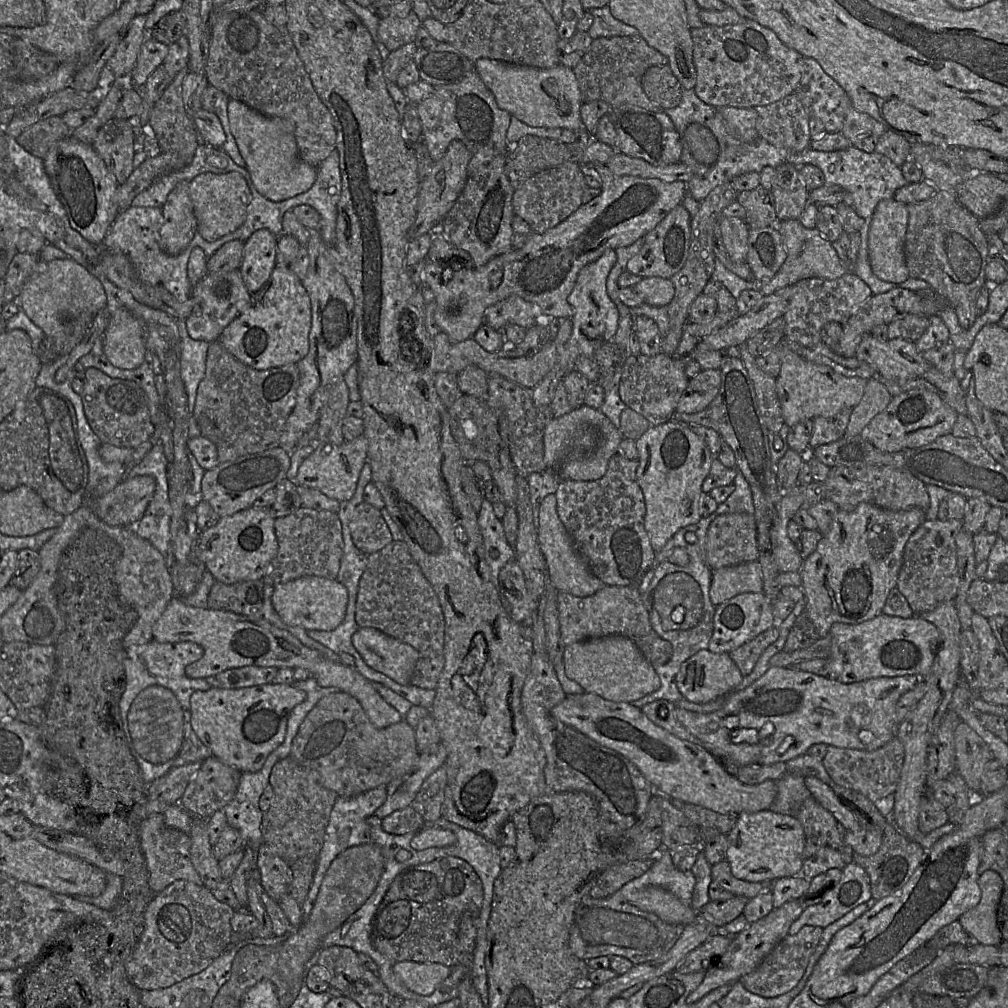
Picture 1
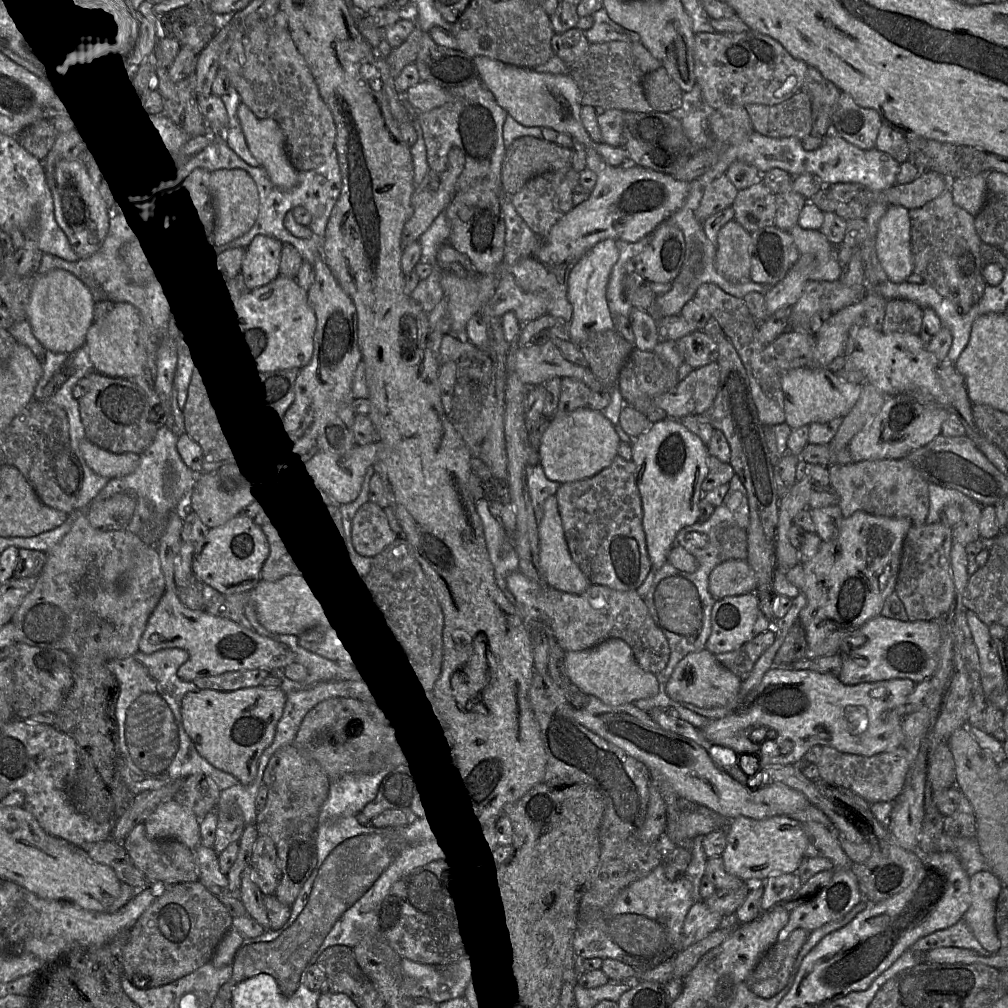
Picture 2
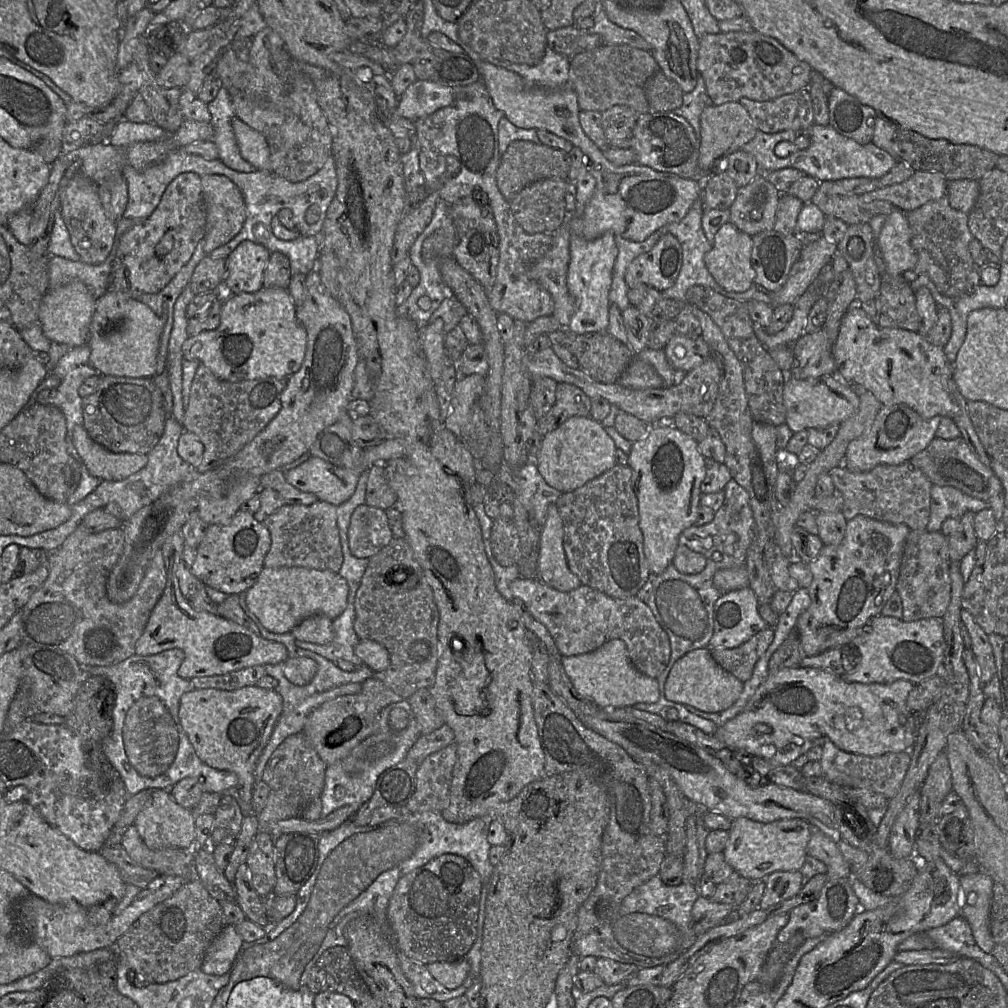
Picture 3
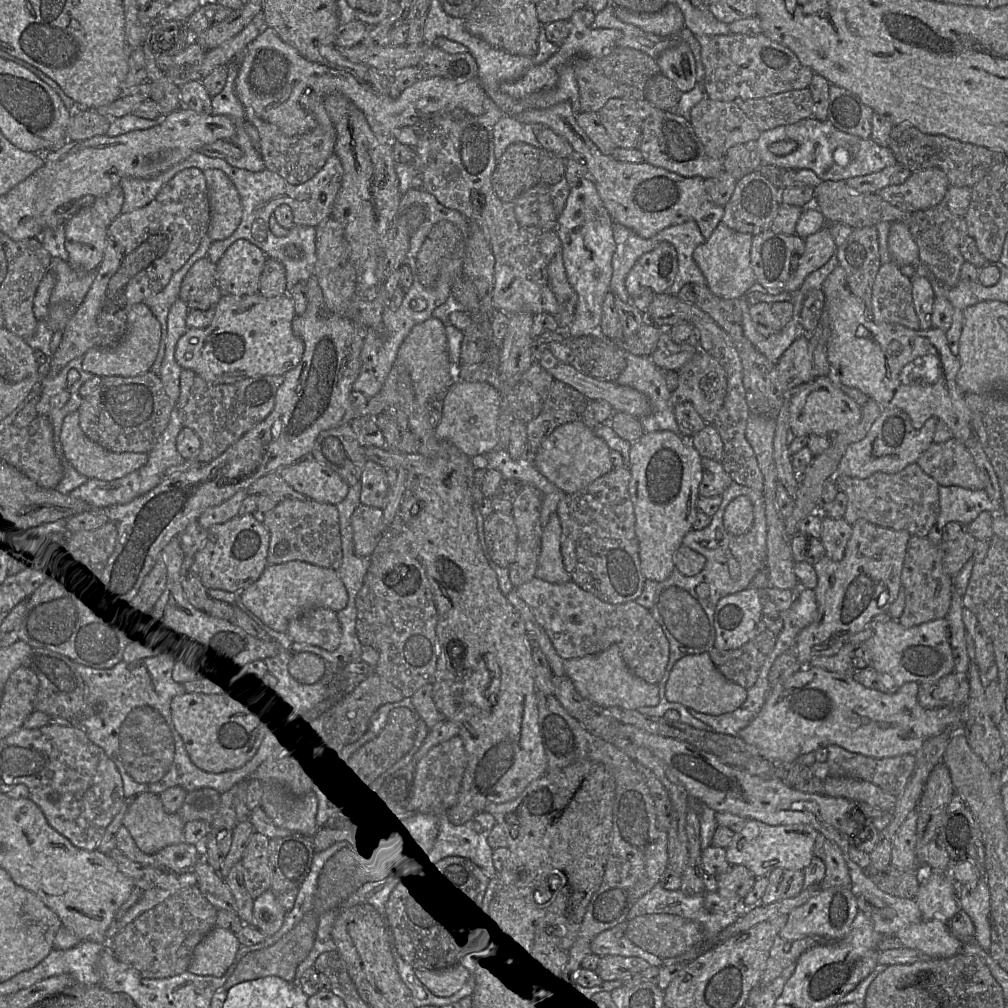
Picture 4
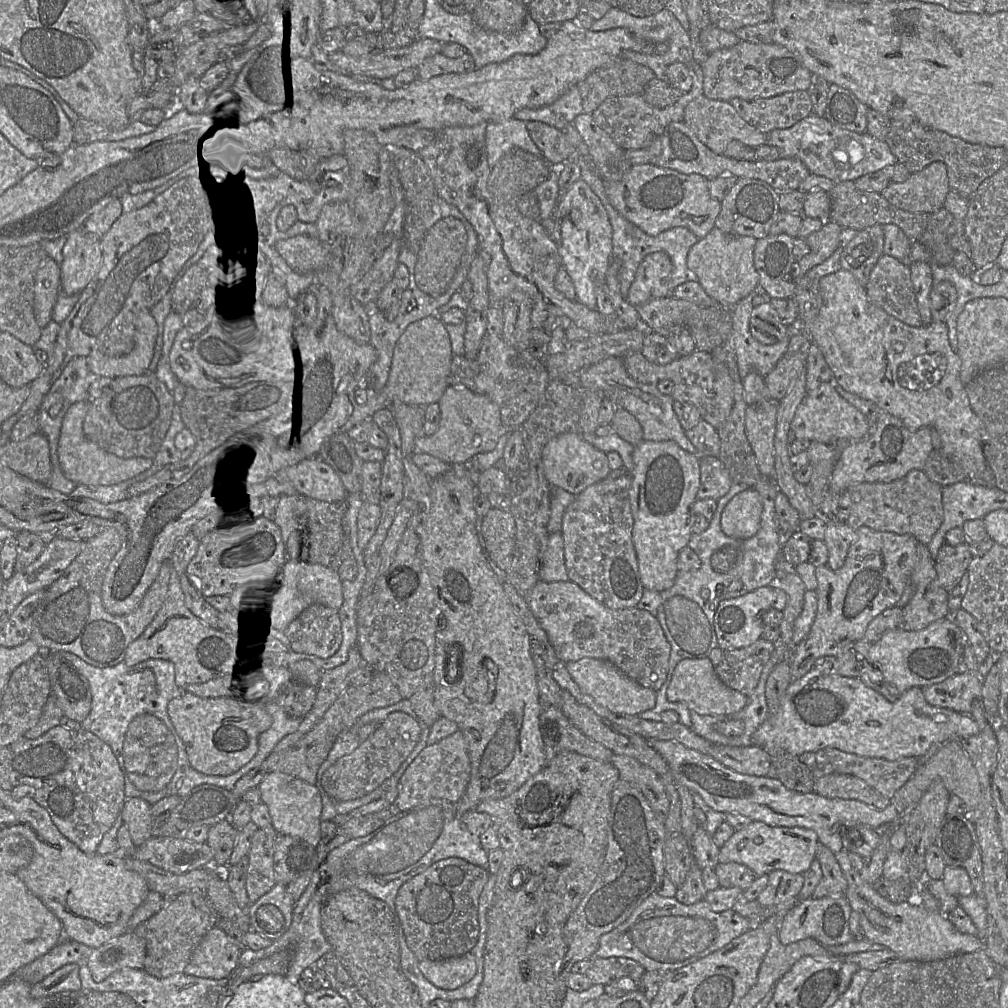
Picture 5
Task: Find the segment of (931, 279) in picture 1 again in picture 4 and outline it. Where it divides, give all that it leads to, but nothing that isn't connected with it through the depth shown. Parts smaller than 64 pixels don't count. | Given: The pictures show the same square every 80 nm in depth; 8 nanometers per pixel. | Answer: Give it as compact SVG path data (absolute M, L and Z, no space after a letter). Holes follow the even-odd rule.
M943 200L934 207L913 213L909 230L919 248L919 263L926 265L944 285L955 286L965 262L960 252L960 245L968 236L965 218L952 214Z

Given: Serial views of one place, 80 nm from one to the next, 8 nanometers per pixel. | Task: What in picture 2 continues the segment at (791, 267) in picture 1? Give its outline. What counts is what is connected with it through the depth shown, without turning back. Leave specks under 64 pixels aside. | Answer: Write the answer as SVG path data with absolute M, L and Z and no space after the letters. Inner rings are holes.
M798 224L789 230L800 254L810 253L815 257L815 268L809 280L836 281L842 267L837 260L837 247L832 245L819 230L807 230Z

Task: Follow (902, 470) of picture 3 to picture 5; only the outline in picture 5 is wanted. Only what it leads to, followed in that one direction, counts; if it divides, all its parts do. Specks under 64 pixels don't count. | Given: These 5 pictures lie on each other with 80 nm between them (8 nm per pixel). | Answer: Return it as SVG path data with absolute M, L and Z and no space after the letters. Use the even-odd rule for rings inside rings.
M913 469L892 482L863 482L847 490L852 510L846 521L855 531L866 526L875 531L913 535L928 545L943 522L942 486L931 481L921 469Z

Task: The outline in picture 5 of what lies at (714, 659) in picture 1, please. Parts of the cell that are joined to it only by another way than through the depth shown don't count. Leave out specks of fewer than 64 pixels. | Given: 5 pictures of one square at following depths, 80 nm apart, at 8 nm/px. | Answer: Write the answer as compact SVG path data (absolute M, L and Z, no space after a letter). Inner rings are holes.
M709 657L683 659L675 667L667 692L670 702L683 702L700 715L730 715L742 710L748 697L727 687L717 676Z

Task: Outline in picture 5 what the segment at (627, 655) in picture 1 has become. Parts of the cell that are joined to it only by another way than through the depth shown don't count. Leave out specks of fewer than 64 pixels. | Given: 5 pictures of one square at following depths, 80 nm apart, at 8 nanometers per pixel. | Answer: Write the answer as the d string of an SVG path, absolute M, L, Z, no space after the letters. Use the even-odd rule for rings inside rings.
M586 657L567 662L566 669L584 694L590 695L597 704L612 712L639 715L653 709L656 704L656 691L641 686L606 660Z

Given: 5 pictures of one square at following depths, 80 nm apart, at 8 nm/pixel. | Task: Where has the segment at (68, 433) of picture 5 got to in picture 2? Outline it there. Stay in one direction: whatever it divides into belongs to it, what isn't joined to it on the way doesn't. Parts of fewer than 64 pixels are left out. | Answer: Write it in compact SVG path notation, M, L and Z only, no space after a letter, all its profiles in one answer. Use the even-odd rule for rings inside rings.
M87 437L80 440L80 450L87 464L98 475L108 479L132 473L141 461L141 453L114 453L90 441Z

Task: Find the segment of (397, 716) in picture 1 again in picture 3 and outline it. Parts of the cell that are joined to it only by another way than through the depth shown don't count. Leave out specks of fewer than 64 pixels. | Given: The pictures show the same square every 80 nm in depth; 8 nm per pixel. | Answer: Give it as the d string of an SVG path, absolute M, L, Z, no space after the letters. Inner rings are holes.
M181 530L172 534L162 545L161 552L164 559L167 583L166 587L156 603L145 629L135 645L135 654L141 656L158 654L164 650L178 648L183 650L185 657L177 673L183 679L191 680L195 677L223 675L232 671L238 671L256 665L278 664L285 662L288 658L286 647L279 642L267 640L249 629L206 611L198 611L183 596L177 578L177 564L185 546Z

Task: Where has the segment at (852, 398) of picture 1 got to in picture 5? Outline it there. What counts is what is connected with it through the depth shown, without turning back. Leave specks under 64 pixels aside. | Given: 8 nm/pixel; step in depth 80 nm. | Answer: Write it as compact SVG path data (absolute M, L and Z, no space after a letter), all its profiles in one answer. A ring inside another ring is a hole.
M824 382L806 394L791 423L791 430L796 439L819 442L861 440L870 433L871 428L870 420L842 398L830 382Z

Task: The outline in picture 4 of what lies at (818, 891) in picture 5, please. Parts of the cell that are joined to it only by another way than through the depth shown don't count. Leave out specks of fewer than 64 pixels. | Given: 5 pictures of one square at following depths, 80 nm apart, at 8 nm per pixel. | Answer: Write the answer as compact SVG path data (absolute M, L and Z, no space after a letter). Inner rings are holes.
M818 833L814 844L814 855L821 859L826 867L825 877L819 884L821 890L836 886L851 888L849 869L837 844Z

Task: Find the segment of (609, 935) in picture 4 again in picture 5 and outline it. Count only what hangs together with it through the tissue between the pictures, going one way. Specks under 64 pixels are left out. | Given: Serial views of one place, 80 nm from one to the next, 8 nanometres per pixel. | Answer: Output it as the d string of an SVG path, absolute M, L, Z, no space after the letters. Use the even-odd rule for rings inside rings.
M655 891L649 895L621 925L603 934L594 957L621 957L638 962L646 971L673 971L696 962L723 948L733 939L750 930L754 924L731 910L714 912L703 899L691 905L680 903L675 897L662 897Z

